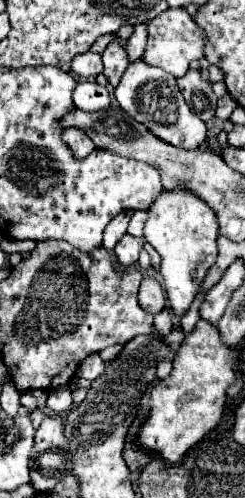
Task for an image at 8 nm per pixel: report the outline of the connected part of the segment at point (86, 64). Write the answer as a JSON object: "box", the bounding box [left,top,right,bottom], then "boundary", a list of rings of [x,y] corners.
{"box":[72,52,102,78],"boundary":[[[86,52],[80,54],[72,60],[72,72],[80,78],[88,78],[88,76],[96,76],[102,72],[102,60],[98,54],[94,52]]]}

